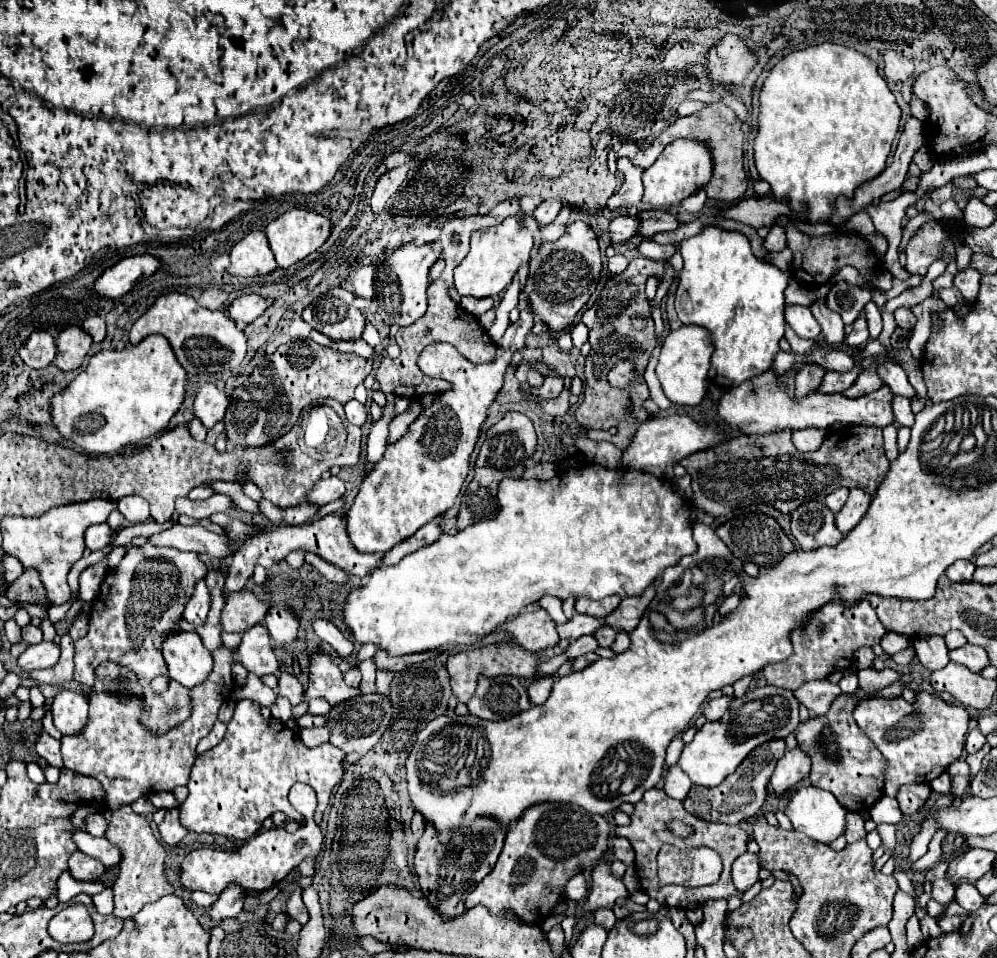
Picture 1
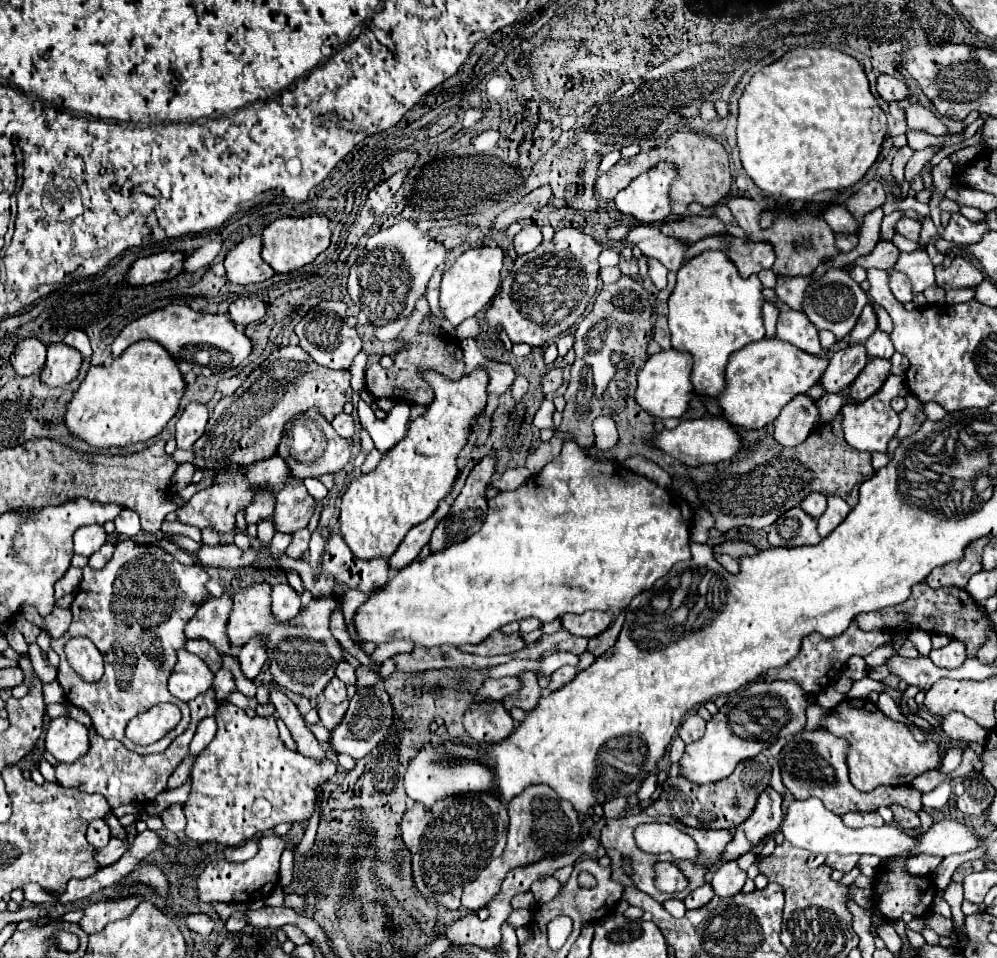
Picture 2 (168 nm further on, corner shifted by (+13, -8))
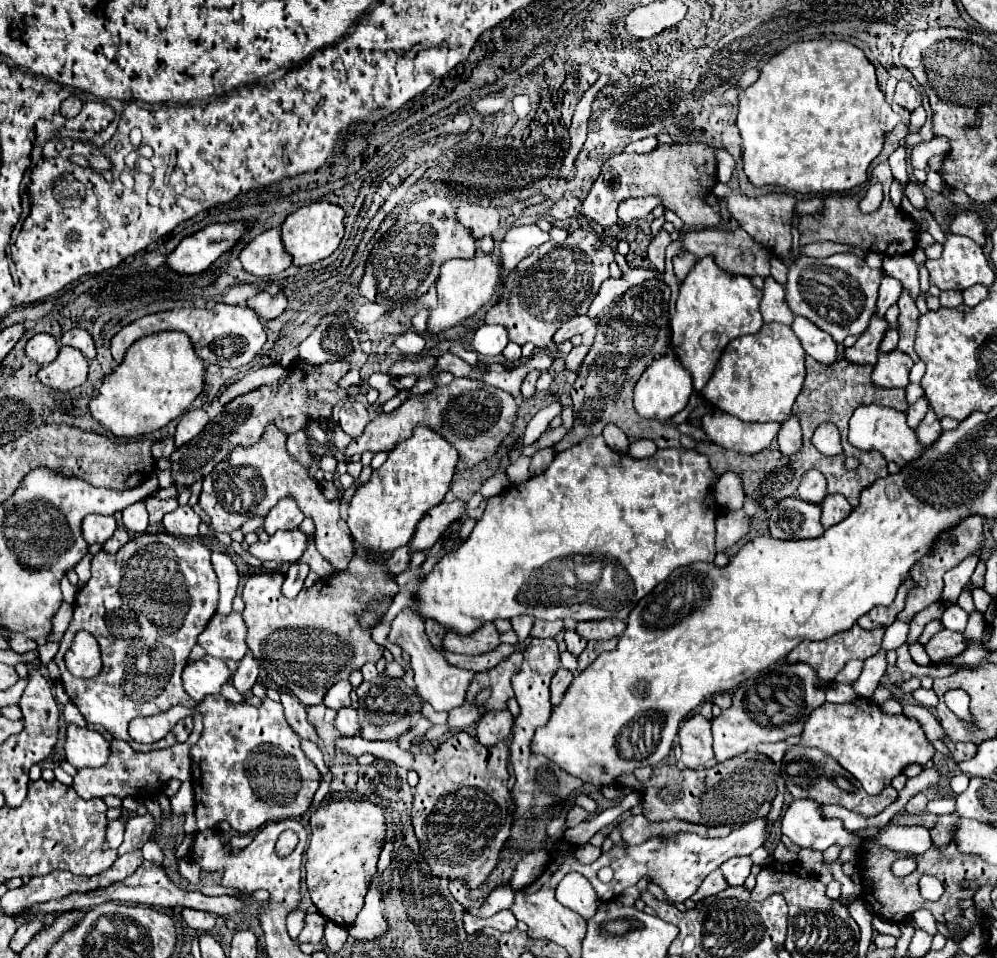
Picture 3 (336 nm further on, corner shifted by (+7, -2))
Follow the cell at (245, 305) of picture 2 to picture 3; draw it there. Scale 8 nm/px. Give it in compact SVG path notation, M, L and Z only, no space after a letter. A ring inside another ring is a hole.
M260 291L258 295L250 297L250 299L246 301L246 305L248 305L252 311L256 311L262 321L268 321L268 319L278 317L278 315L286 309L288 301L286 301L286 297L284 297L282 291L278 291L278 293Z

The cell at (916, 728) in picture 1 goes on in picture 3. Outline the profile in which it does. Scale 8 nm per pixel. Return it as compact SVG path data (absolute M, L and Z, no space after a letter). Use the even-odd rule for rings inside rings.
M858 697L854 703L824 703L814 709L802 731L802 743L814 745L832 755L850 771L866 793L878 795L908 765L926 765L934 757L934 747L926 739L920 723L906 715L886 715L872 699Z

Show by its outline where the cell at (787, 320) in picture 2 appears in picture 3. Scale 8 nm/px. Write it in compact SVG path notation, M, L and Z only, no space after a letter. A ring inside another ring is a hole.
M800 315L794 317L790 327L796 333L796 337L802 341L802 347L810 357L814 357L824 365L834 363L836 343L834 339L830 339L830 335L826 335L826 331L818 331L818 327L814 327L808 319L802 319Z

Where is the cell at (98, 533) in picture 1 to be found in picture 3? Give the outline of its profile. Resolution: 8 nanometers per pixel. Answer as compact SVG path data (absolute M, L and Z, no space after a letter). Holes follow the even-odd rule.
M86 515L82 521L82 535L88 545L102 545L106 543L116 531L116 521L114 517L106 515Z

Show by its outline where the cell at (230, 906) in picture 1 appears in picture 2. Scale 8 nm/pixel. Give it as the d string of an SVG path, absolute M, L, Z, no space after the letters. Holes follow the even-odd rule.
M196 913L196 915L186 917L186 927L194 933L200 933L200 935L210 935L214 931L214 925L216 923L206 913Z

